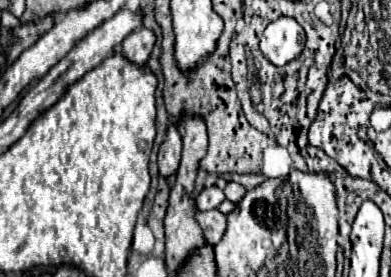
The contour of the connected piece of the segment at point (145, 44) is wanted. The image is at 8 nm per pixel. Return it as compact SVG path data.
M141 28L137 32L131 32L123 40L123 52L129 56L129 60L137 60L137 64L145 64L151 56L151 50L157 42L157 36L149 28Z

